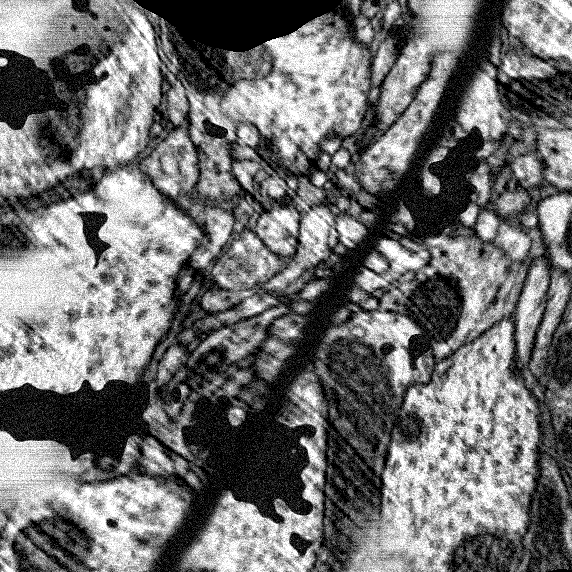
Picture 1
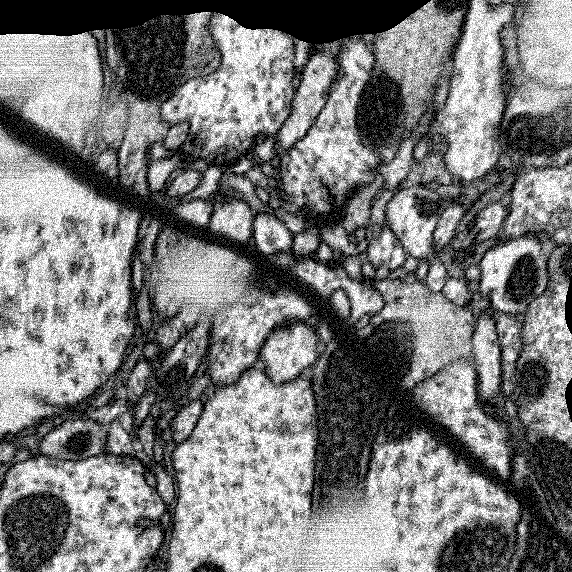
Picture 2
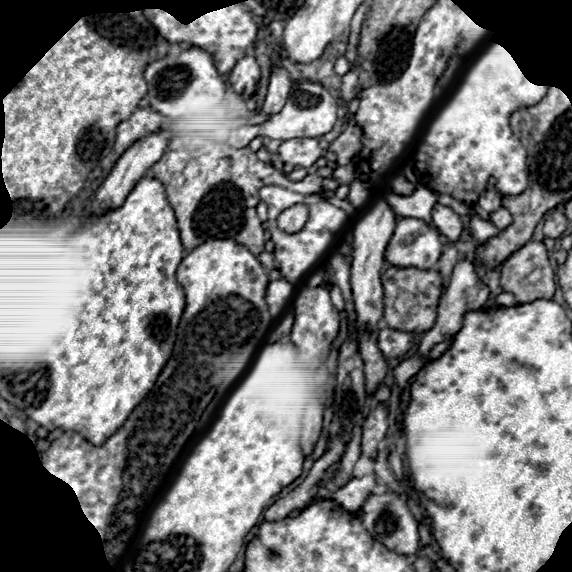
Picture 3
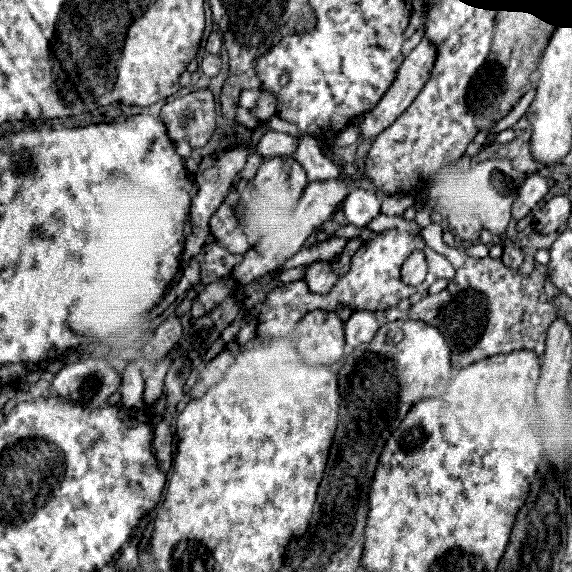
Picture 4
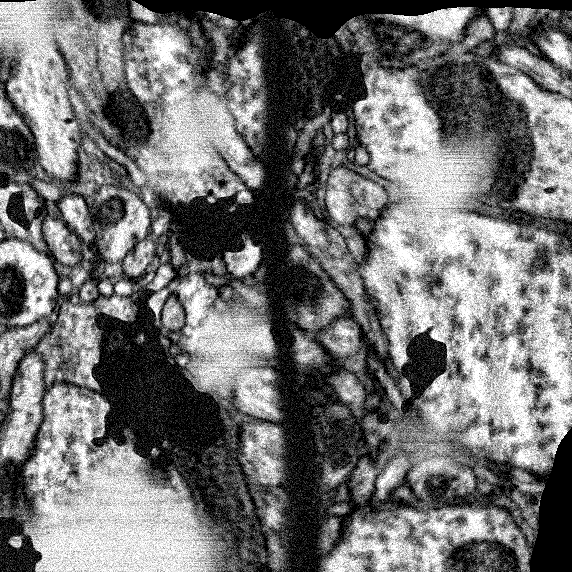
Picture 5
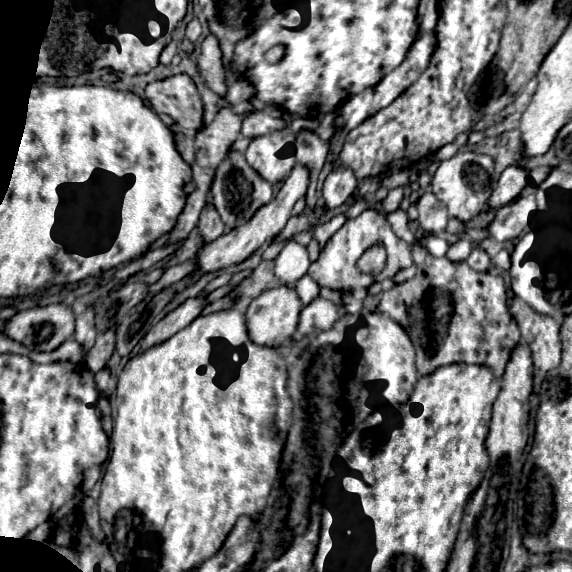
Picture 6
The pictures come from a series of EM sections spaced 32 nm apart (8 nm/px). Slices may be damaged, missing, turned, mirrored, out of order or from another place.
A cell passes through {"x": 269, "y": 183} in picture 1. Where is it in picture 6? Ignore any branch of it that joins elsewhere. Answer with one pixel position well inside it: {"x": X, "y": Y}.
{"x": 257, "y": 124}

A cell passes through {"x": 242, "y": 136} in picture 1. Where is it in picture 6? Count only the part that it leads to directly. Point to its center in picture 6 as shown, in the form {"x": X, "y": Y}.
{"x": 239, "y": 92}

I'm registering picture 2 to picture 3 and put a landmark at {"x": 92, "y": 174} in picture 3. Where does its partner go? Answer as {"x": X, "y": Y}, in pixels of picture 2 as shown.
{"x": 517, "y": 397}

